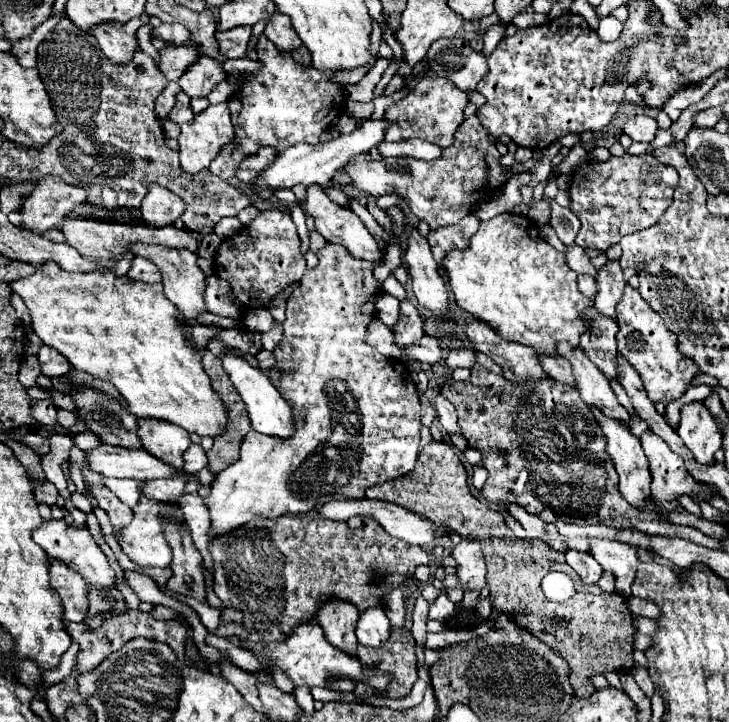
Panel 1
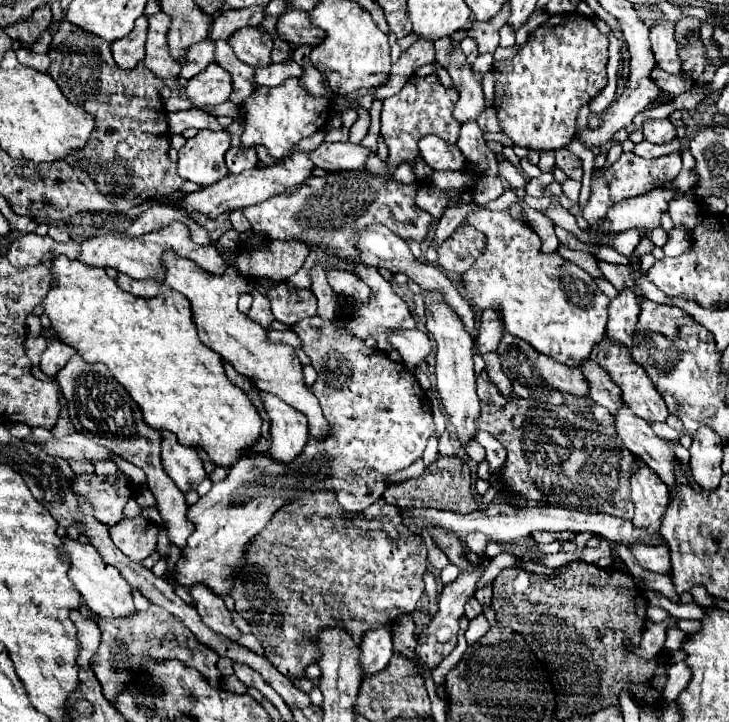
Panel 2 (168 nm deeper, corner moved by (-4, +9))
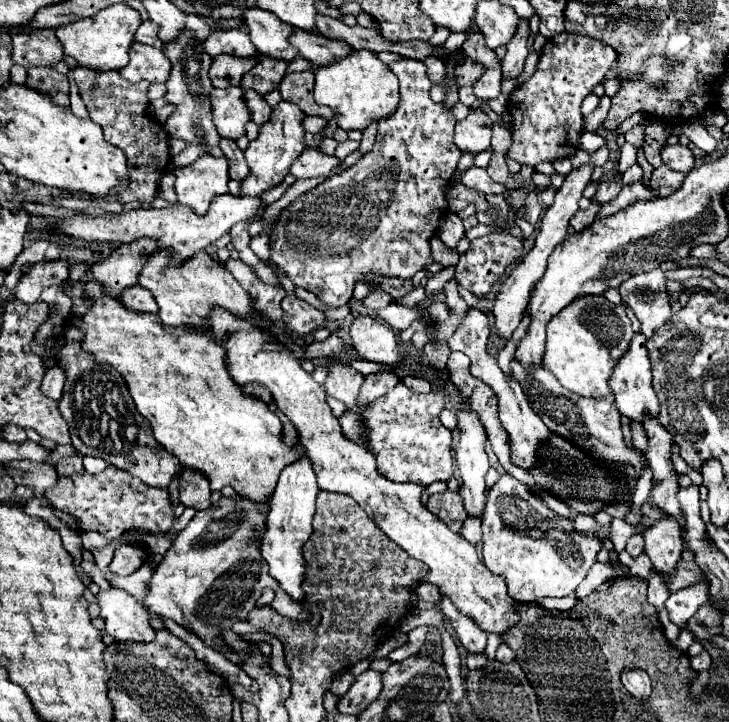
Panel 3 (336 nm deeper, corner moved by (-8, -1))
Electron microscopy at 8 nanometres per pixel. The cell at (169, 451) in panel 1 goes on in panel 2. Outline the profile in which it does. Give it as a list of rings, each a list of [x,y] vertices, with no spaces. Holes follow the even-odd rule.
[[[162,432],[162,438],[162,466],[166,474],[178,484],[182,492],[196,490],[206,478],[198,452],[190,446],[180,444],[178,438],[170,432]]]

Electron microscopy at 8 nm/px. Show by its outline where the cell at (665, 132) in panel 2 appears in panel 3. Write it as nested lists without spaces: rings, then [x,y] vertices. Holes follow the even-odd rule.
[[[664,144],[662,148],[662,160],[668,168],[688,174],[694,168],[694,154],[688,146],[682,144]]]

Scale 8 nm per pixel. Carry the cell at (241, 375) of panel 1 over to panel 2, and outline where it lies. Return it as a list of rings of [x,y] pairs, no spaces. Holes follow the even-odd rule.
[[[262,392],[262,400],[266,412],[270,416],[270,432],[272,432],[272,448],[270,454],[276,462],[290,464],[292,458],[302,454],[308,442],[308,420],[304,414],[296,412],[292,406],[284,404],[274,394]]]

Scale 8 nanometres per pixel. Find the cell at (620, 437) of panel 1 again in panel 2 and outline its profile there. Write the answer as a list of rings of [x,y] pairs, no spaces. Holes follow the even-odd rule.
[[[638,468],[630,484],[632,502],[636,506],[632,524],[636,528],[648,530],[648,534],[660,534],[660,518],[664,516],[670,500],[668,486],[664,486],[664,482],[650,468]]]

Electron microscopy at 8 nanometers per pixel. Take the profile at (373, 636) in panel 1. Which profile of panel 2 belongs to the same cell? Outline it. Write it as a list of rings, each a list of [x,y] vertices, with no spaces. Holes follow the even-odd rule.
[[[380,626],[364,634],[360,654],[362,678],[370,678],[384,670],[392,658],[392,632],[390,626]]]

